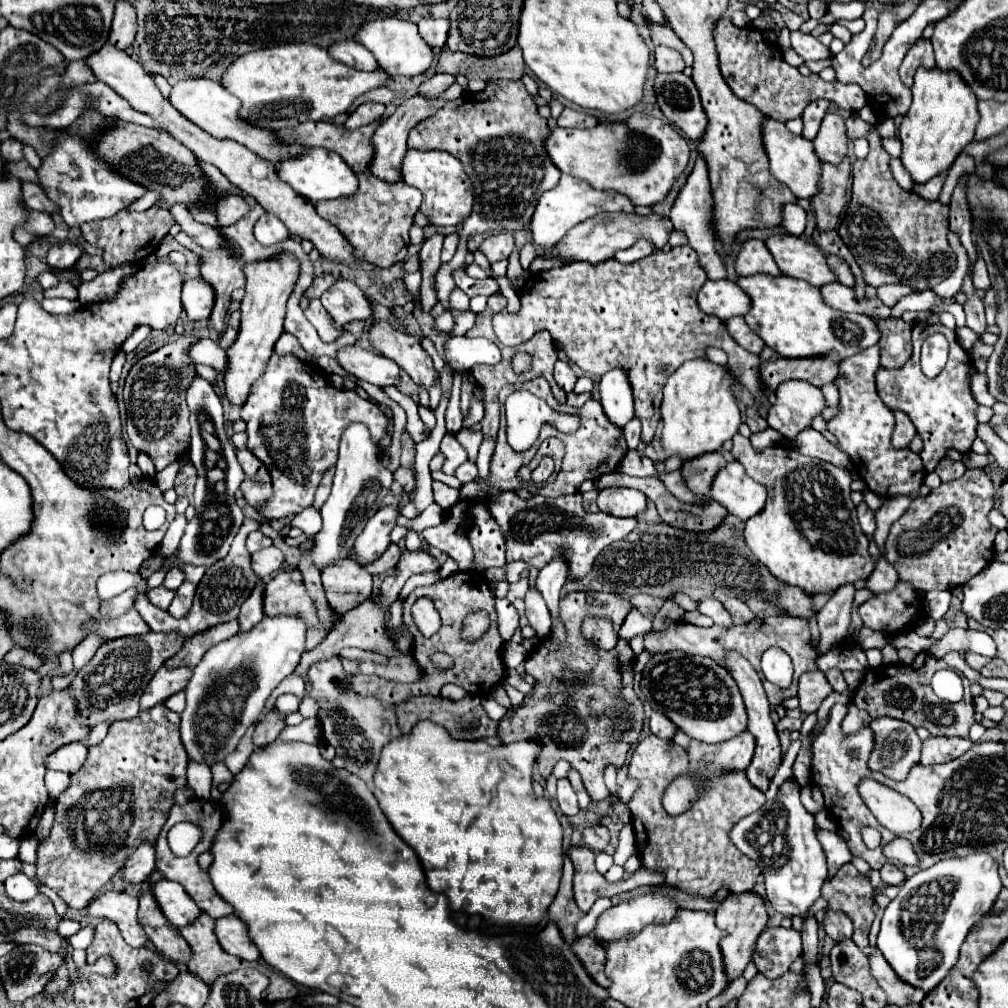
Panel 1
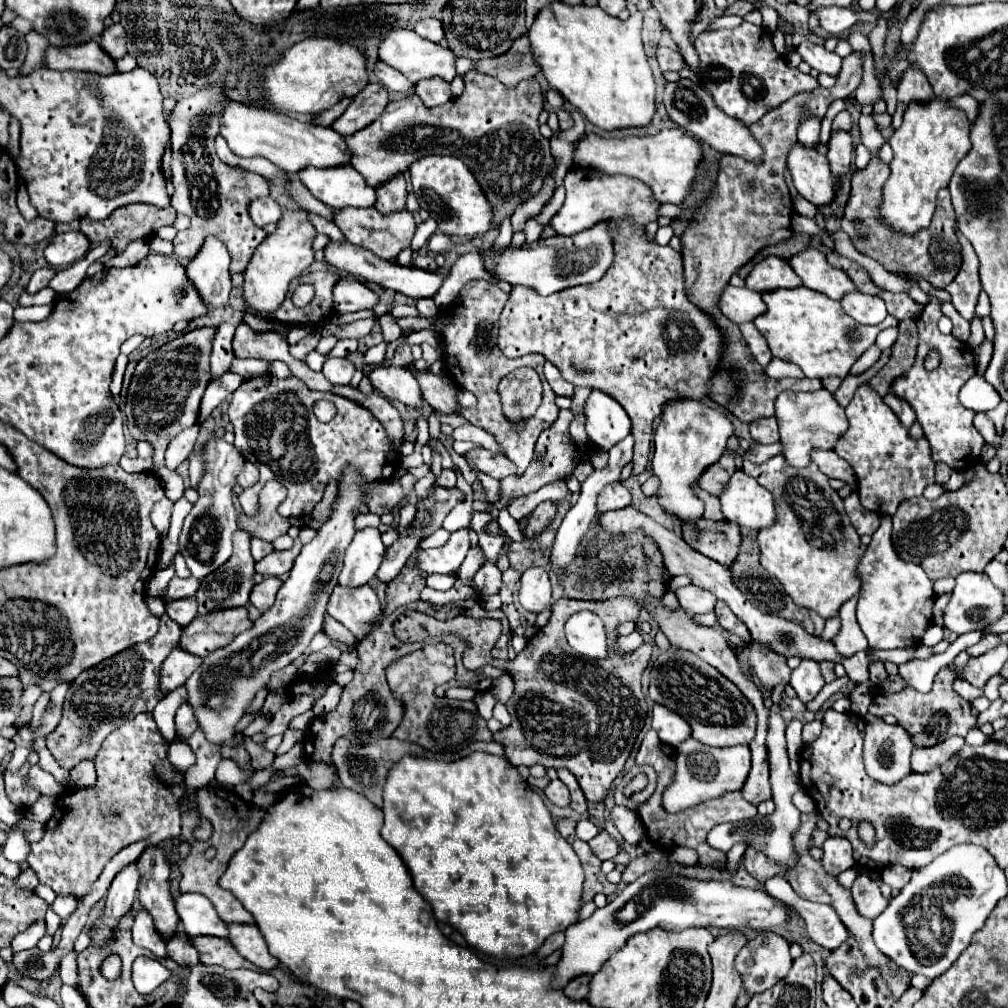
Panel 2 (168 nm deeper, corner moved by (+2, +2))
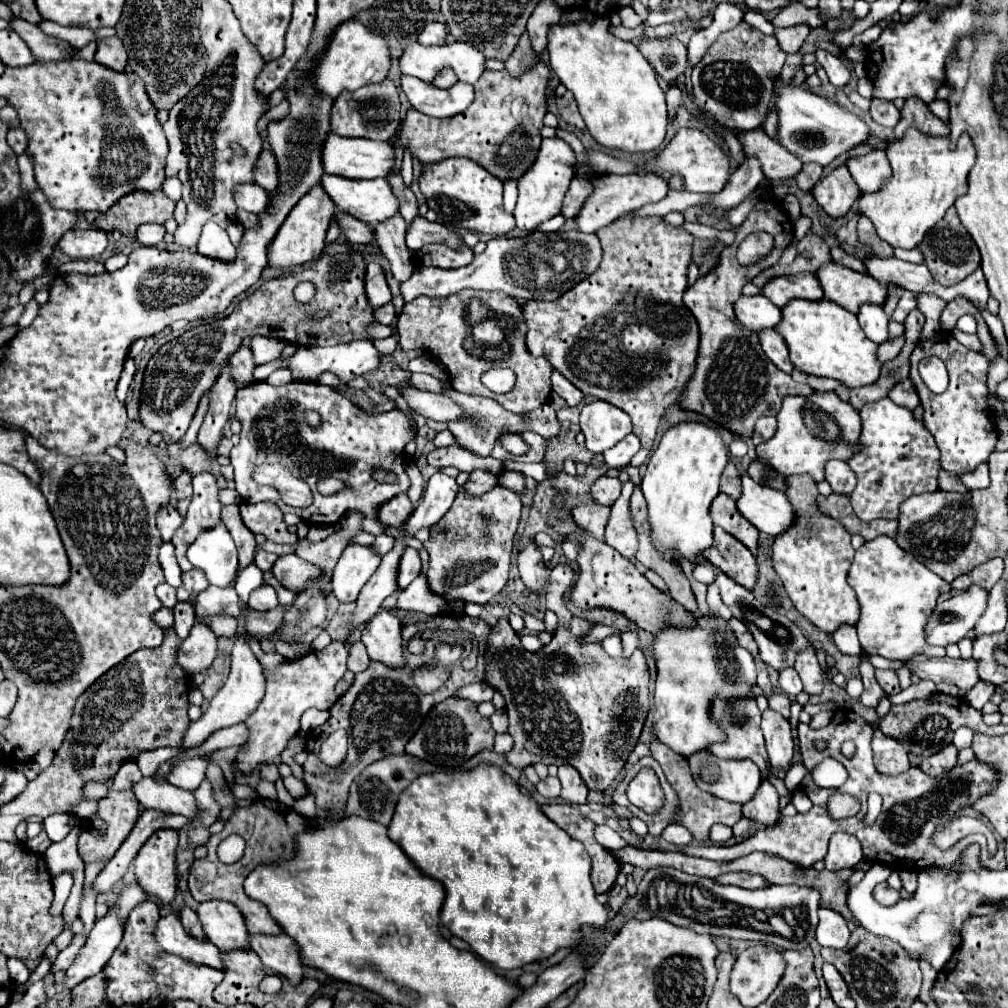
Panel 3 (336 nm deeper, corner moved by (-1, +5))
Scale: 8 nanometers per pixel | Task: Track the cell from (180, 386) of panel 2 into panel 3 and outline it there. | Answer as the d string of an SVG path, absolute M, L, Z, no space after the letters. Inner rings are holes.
M346 243L326 245L322 257L318 259L318 269L312 267L282 273L242 299L226 319L190 329L180 337L180 341L162 345L144 371L140 423L160 435L166 435L170 443L176 443L188 429L200 397L210 391L222 365L238 349L244 337L264 333L268 337L298 345L338 345L354 339L368 339L364 327L374 319L372 307L368 305L362 289L364 271L366 265L362 255L352 251ZM300 281L312 281L318 287L318 295L308 305L300 305L292 297L292 291ZM322 311L326 313L324 321L314 321L312 315Z

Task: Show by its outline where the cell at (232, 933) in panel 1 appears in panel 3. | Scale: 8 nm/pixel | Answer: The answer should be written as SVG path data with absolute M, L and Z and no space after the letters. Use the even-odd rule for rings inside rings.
M250 933L248 937L250 937L250 949L258 953L262 965L288 977L294 985L302 981L304 971L298 959L298 949L286 933L280 933L280 935Z

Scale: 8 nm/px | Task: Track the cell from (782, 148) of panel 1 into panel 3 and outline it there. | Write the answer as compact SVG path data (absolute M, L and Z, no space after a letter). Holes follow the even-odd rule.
M838 165L836 169L832 169L810 189L810 193L830 217L844 217L854 199L862 195L858 185L852 181L846 165Z

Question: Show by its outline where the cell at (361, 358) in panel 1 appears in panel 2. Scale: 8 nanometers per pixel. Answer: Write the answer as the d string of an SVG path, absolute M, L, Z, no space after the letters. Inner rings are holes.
M381 366L369 374L369 380L377 392L381 392L387 400L399 400L405 406L421 408L423 396L417 378L409 368Z

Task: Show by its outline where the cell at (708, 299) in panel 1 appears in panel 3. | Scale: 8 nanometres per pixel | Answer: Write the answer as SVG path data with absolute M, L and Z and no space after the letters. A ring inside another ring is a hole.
M742 295L734 303L734 313L736 313L736 319L746 329L752 329L752 331L772 329L782 319L780 309L764 295L752 295L752 297Z

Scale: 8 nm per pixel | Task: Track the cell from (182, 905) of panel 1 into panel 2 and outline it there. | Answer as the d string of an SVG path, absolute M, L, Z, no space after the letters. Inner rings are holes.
M181 894L175 898L177 914L189 936L227 938L227 924L219 918L211 900L203 894Z

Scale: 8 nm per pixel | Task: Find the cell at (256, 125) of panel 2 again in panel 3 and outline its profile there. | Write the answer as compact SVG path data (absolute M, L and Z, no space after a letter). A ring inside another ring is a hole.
M330 131L322 145L322 165L324 165L324 173L352 177L352 179L386 177L386 173L394 167L394 149L386 141L348 139L348 137L340 137Z

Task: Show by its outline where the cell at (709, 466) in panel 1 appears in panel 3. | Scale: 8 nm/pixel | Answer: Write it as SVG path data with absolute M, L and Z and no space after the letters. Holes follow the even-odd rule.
M728 461L722 477L720 477L720 491L730 495L732 499L738 499L740 497L740 473L734 465L734 461Z

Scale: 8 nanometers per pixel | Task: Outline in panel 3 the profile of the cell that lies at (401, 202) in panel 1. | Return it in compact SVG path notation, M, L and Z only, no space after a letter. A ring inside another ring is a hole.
M420 215L406 229L406 245L410 251L418 251L430 243L446 243L450 247L458 247L458 239L458 233L446 229L440 223L430 223Z

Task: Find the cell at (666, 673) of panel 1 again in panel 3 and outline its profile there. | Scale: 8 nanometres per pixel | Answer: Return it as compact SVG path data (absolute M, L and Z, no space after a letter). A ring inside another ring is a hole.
M716 697L712 701L710 715L720 725L720 729L726 733L726 741L710 745L710 751L722 759L742 759L742 757L752 759L760 767L760 771L764 775L768 775L768 757L766 757L766 749L764 749L764 737L762 737L762 729L760 729L760 709L756 705L756 699L738 697L732 701L724 701L724 699Z

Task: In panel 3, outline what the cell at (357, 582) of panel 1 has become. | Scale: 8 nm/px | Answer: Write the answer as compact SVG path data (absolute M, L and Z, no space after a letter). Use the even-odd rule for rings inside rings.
M380 609L366 627L362 627L362 643L368 649L370 659L380 661L388 667L402 667L402 637L400 621L394 613Z

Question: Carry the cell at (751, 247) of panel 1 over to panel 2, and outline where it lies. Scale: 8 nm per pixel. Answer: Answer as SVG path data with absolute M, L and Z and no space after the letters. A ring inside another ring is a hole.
M769 256L763 262L755 264L755 268L747 278L747 288L759 294L777 288L799 288L799 286L803 286L801 278L793 272L793 268L785 260L777 256Z

